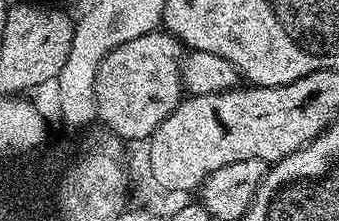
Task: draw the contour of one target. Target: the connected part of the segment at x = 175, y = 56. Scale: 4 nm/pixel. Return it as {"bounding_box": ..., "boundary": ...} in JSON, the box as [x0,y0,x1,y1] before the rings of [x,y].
{"bounding_box":[94,30,184,141],"boundary":[[[165,30],[150,31],[132,41],[124,41],[104,57],[96,73],[94,86],[94,104],[98,110],[97,122],[107,131],[117,135],[123,141],[129,139],[149,140],[151,133],[177,109],[184,98],[184,88],[180,74],[180,64],[184,58],[184,48],[173,35]]]}

